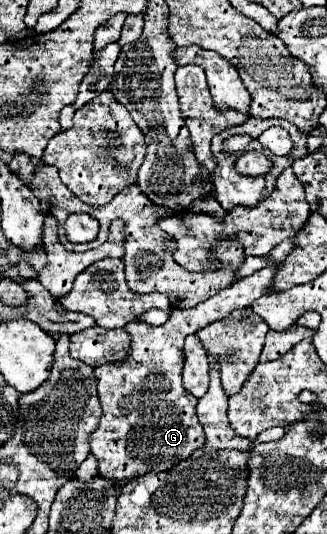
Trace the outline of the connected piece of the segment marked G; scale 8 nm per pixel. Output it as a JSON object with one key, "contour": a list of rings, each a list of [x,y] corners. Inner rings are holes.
{"contour":[[[270,262],[266,268],[236,280],[230,288],[224,288],[190,310],[172,310],[168,322],[162,326],[142,322],[130,322],[124,326],[130,336],[128,358],[94,368],[102,418],[90,438],[90,448],[98,458],[98,470],[102,476],[124,480],[148,472],[164,472],[204,446],[206,436],[194,416],[196,398],[184,394],[180,378],[184,336],[194,334],[196,330],[226,318],[232,310],[250,306],[256,298],[268,294],[276,270],[278,264]]]}

